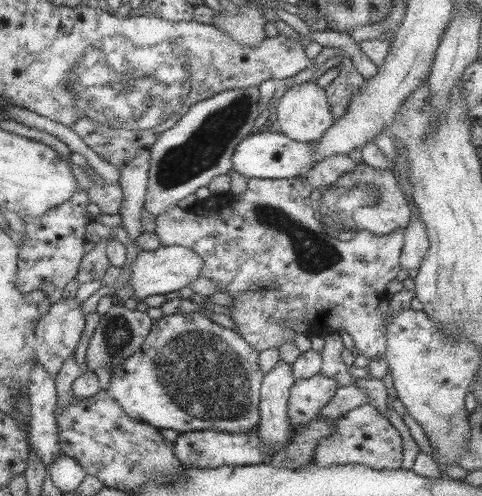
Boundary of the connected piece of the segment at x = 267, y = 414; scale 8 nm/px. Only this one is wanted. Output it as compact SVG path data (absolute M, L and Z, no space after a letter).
M283 360L263 376L260 388L258 436L264 448L272 450L271 455L284 448L292 436L292 427L288 419L288 400L294 381L291 364Z

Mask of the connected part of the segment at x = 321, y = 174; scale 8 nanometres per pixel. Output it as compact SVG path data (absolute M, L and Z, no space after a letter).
M334 154L318 161L304 176L315 188L324 188L336 182L342 174L356 170L360 164L365 164L364 160L356 161L346 154Z

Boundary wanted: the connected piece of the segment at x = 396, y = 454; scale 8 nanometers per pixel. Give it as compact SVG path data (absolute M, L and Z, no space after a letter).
M362 404L349 410L335 422L335 431L317 442L312 464L321 468L360 464L375 470L399 470L402 467L402 437L400 432L376 407Z

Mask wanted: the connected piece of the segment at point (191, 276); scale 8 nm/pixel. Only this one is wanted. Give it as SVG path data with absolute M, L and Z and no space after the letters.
M160 245L153 251L142 251L130 268L130 279L126 286L132 288L134 299L143 300L147 296L165 295L168 292L176 292L191 286L192 282L198 280L202 275L203 258L200 258L196 252L186 246L164 246Z

